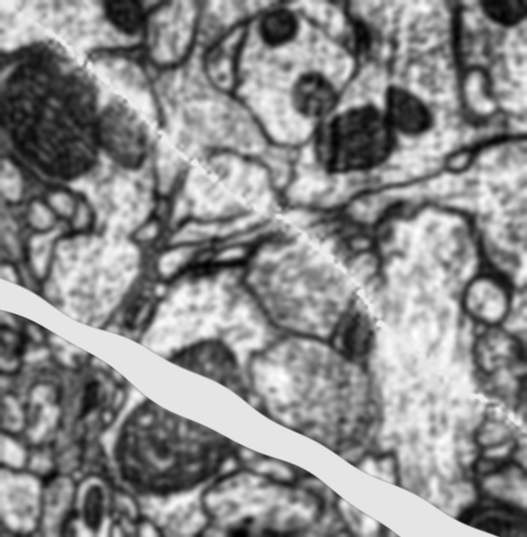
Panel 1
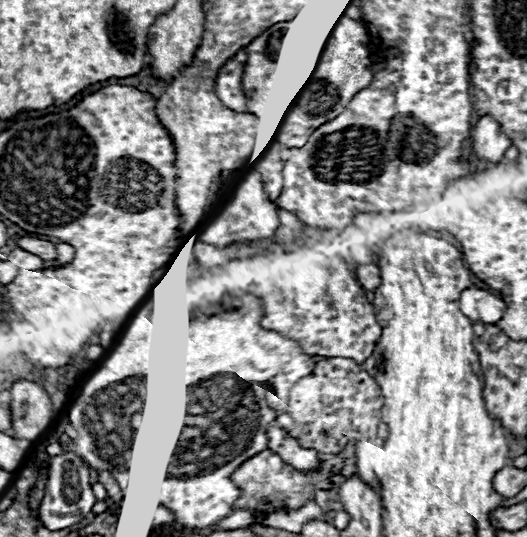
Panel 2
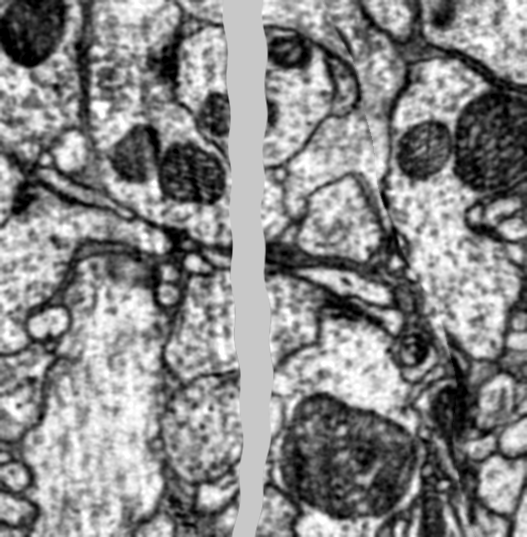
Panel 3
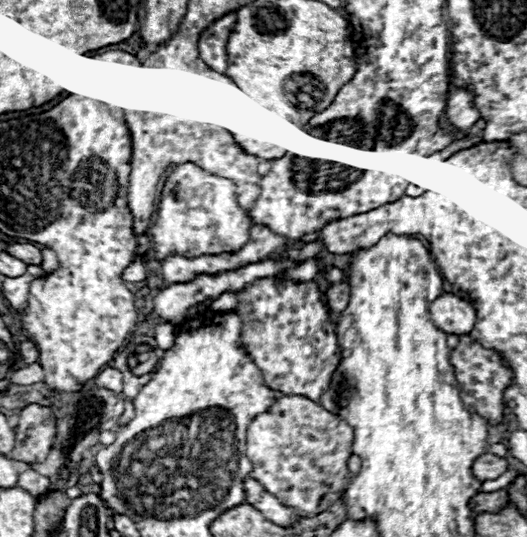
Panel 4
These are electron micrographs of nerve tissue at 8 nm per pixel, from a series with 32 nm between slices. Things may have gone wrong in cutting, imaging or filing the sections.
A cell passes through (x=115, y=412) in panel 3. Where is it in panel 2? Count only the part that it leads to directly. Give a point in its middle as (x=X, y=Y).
(x=436, y=470)

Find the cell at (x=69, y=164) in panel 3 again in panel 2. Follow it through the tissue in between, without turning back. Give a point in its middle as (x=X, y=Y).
(x=488, y=143)

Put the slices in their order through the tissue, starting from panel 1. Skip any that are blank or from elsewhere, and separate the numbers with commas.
1, 4, 2, 3

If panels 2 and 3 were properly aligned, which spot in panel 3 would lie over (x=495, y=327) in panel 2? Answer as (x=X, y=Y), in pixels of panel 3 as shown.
(x=31, y=343)

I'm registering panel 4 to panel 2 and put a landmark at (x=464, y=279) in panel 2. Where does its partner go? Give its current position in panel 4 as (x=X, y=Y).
(x=436, y=288)

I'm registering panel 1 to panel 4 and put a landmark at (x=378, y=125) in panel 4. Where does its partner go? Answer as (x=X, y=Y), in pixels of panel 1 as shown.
(x=393, y=117)

